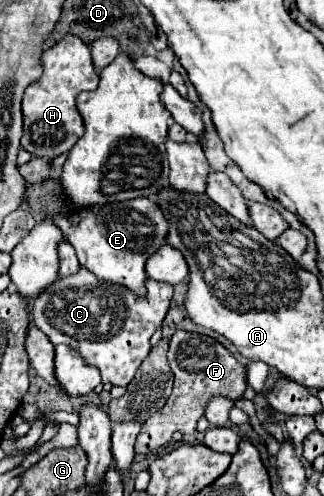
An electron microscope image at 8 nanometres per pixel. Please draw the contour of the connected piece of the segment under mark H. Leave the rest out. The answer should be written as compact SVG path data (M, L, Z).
M66 35L54 47L46 49L44 55L44 73L42 77L28 85L22 99L24 113L24 135L22 147L38 157L56 157L60 153L68 153L68 149L82 137L84 119L76 109L76 97L82 91L98 89L98 73L92 65L90 45L86 45L80 37Z

